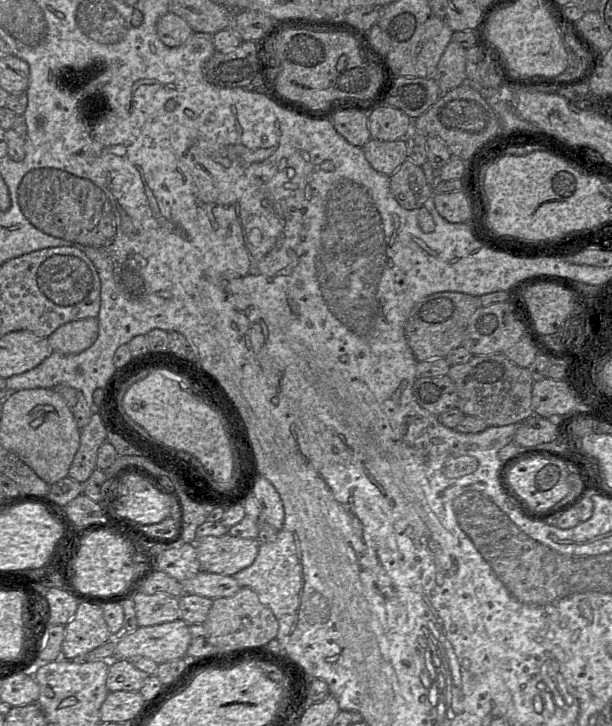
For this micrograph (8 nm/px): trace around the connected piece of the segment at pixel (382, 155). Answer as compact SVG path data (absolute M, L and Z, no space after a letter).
M371 139L361 147L370 165L379 173L391 176L407 159L405 139L383 141Z

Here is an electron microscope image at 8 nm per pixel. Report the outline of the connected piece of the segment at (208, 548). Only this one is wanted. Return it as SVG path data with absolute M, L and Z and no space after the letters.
M229 535L206 536L195 542L200 571L233 576L255 561L260 543L257 539Z

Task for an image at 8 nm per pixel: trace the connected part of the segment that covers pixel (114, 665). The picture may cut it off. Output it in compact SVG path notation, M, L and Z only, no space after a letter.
M127 659L109 662L106 685L109 692L139 692L149 675L134 667Z

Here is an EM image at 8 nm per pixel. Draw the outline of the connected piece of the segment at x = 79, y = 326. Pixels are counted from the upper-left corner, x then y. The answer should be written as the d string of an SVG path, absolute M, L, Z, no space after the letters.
M97 317L68 322L47 337L53 352L79 354L94 344L98 336Z

